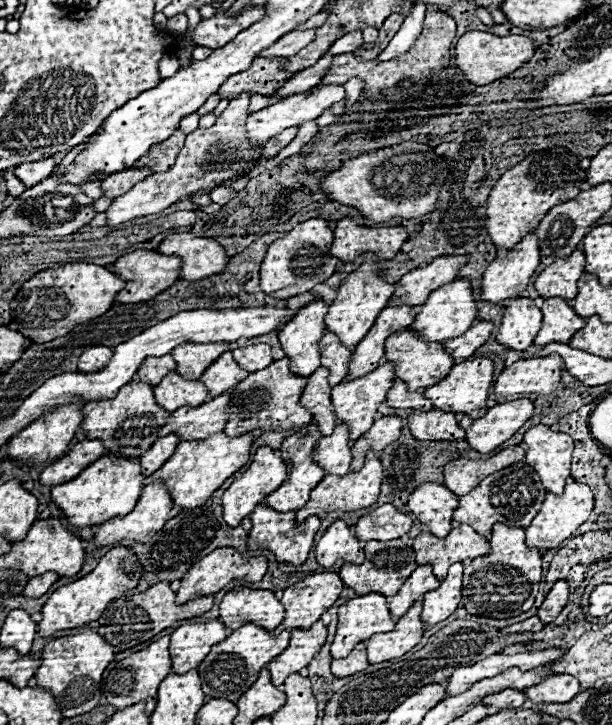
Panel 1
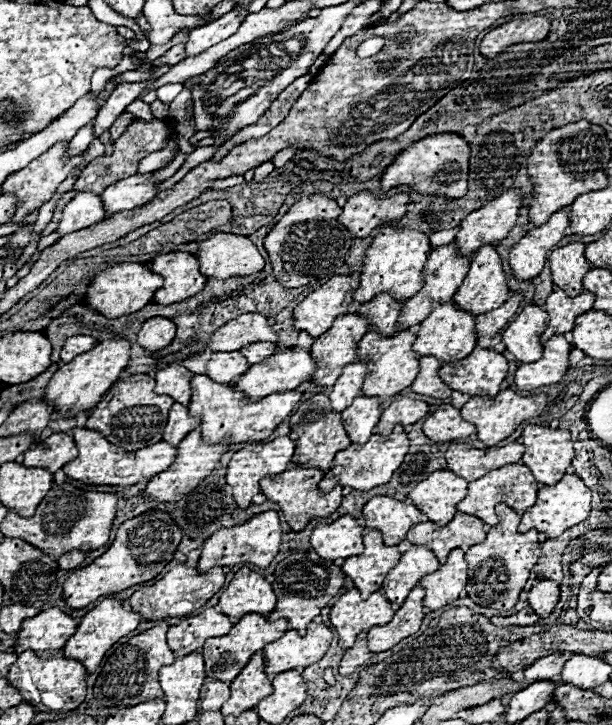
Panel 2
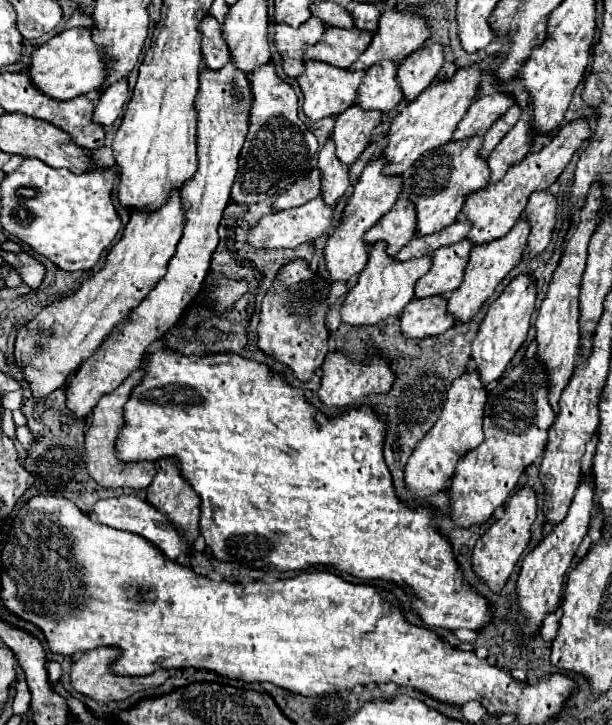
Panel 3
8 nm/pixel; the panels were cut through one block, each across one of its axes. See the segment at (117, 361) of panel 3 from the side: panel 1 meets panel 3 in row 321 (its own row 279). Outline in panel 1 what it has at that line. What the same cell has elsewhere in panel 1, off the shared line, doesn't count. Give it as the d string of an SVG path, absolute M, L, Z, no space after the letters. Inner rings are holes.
M134 250L120 256L112 264L112 272L126 280L126 288L118 292L118 302L142 302L152 300L160 292L168 290L180 278L182 260L176 256L164 256L154 250Z

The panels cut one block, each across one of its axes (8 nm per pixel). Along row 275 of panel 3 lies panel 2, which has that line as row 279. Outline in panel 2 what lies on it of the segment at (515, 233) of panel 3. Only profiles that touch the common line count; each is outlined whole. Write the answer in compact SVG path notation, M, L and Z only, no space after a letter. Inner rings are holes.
M486 244L476 252L470 270L452 300L458 302L462 310L474 312L476 316L478 312L490 312L490 308L498 308L498 304L508 300L510 290L506 282L500 254L494 246Z

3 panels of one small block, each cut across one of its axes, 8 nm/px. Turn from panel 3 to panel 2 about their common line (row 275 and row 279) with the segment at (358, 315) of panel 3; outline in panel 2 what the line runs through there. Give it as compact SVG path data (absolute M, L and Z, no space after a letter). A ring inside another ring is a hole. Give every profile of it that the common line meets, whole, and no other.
M384 226L372 240L372 246L364 256L364 270L360 272L360 288L354 292L354 300L364 304L372 300L378 292L394 292L398 300L408 300L422 288L424 264L428 260L432 246L428 234L420 230L396 230L394 226Z

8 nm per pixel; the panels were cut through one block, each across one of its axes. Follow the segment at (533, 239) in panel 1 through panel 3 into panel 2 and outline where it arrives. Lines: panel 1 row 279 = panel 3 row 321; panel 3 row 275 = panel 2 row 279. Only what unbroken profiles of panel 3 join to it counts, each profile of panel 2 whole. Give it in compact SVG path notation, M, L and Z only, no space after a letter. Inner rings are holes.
M558 210L544 226L526 232L526 236L510 250L508 256L510 268L518 280L532 280L542 272L550 250L564 238L568 224L568 212Z

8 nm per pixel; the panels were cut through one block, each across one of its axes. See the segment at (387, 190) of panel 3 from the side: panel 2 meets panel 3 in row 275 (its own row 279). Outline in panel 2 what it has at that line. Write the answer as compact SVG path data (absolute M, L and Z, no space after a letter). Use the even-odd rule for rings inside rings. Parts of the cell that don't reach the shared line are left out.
M356 274L332 276L294 308L294 328L318 338L330 330L336 316L348 312L352 294L360 286Z

